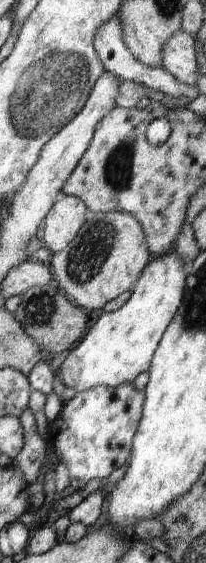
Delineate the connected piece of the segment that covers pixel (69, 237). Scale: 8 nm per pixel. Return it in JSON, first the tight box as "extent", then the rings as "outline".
{"extent":[39,194,92,254],"outline":[[[59,194],[50,212],[42,217],[45,218],[40,220],[43,223],[39,237],[54,254],[70,246],[92,214],[80,199]]]}

